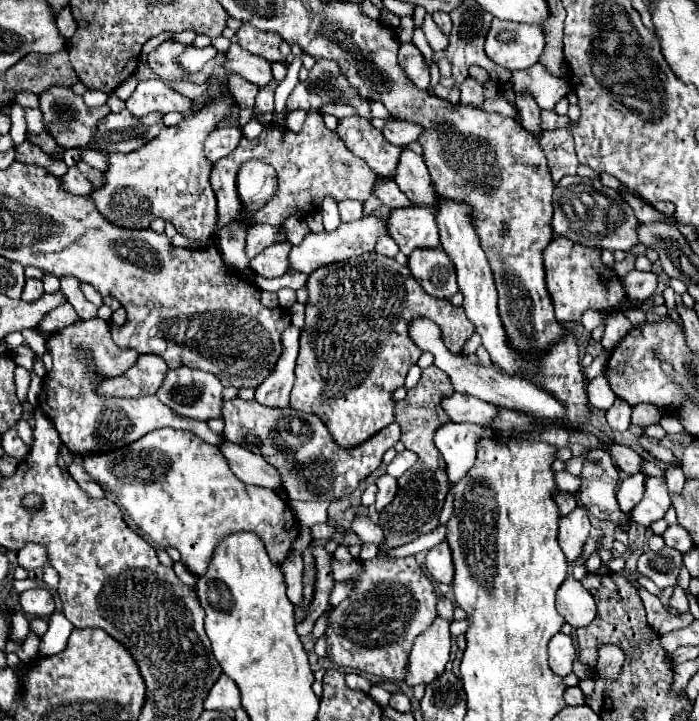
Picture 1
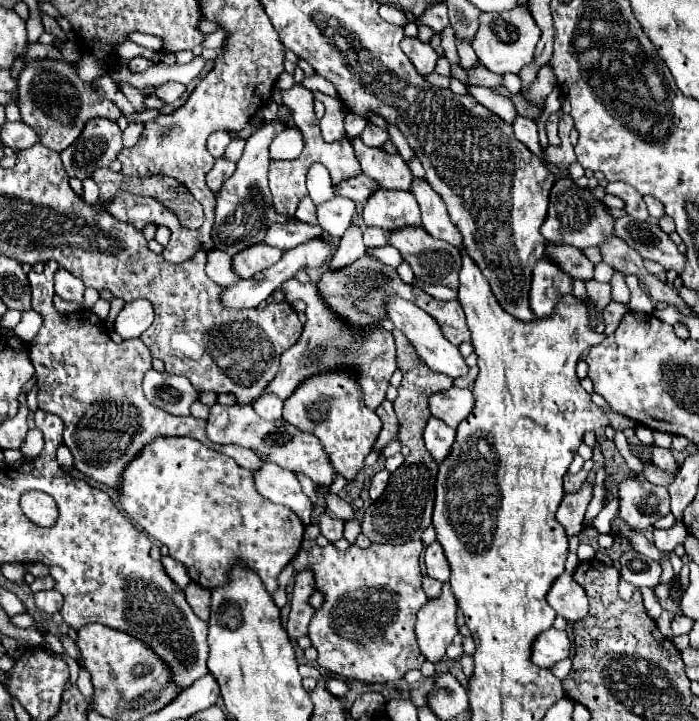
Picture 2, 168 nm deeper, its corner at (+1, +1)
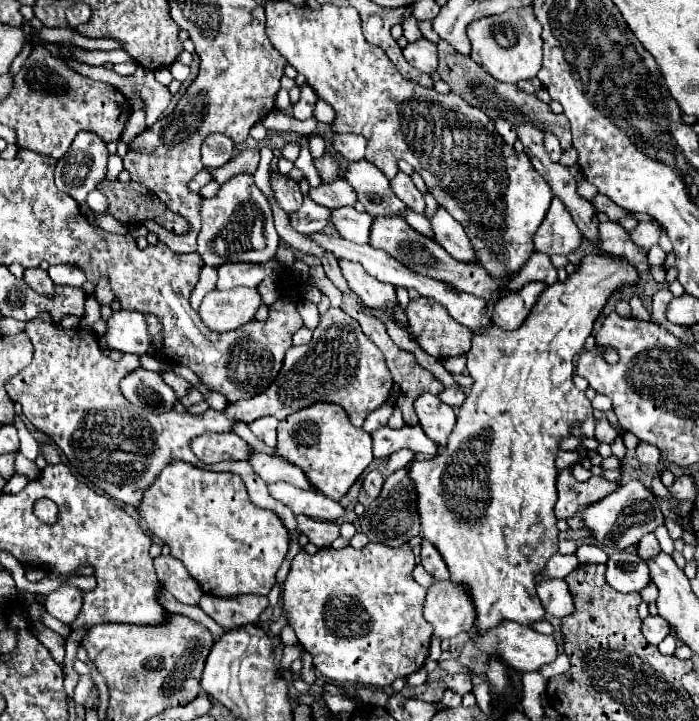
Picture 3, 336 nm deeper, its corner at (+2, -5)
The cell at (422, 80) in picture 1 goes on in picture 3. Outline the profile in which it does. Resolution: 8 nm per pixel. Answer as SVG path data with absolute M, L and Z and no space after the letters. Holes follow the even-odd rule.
M418 39L414 43L408 43L408 47L402 51L404 59L420 69L422 73L434 73L438 67L438 53L436 53L436 45L428 39Z

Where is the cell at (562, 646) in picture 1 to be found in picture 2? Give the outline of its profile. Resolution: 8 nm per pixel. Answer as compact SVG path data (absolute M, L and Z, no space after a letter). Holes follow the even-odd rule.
M547 629L533 645L533 663L539 667L553 667L555 663L567 659L571 653L571 643L565 631Z

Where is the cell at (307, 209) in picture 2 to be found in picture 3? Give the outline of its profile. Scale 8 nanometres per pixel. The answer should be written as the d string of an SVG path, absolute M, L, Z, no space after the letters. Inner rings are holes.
M270 171L270 185L272 185L276 201L280 203L280 207L288 215L292 211L296 211L296 207L300 207L300 203L302 203L302 191L298 187L298 181L290 179L288 175L284 175L280 171Z

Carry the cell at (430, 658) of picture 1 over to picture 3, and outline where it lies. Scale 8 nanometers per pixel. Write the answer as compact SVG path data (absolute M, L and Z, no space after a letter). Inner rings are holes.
M434 581L424 601L424 619L434 627L434 635L450 639L462 631L472 631L476 607L464 585Z

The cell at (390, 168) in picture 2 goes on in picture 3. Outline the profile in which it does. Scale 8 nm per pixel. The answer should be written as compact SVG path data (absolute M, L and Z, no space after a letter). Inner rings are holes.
M398 171L398 175L392 179L392 191L396 193L396 197L408 207L408 209L412 209L412 211L416 211L416 213L424 213L424 197L422 197L422 193L414 187L414 183L412 183L412 177L410 175L406 175L406 173L402 173L402 171Z

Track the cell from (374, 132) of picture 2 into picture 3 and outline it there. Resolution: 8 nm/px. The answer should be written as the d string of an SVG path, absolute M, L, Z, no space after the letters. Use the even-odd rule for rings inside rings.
M334 135L332 149L334 155L348 161L356 161L364 157L364 139L360 139L358 135Z

